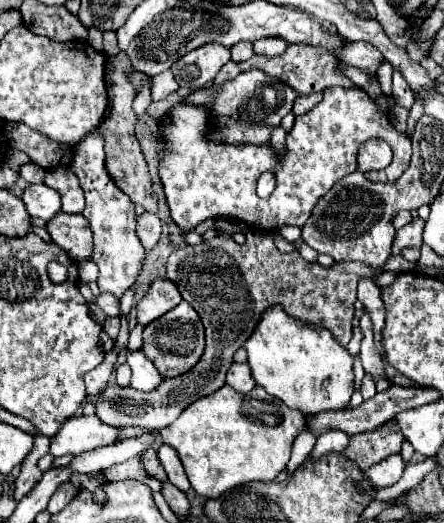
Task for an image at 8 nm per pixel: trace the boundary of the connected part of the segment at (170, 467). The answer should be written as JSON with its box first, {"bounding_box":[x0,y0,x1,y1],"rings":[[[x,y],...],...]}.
{"bounding_box":[158,445,190,491],"rings":[[[162,445],[158,449],[158,457],[160,457],[160,463],[162,463],[162,467],[164,467],[170,483],[176,485],[180,491],[190,489],[190,481],[188,481],[188,477],[184,473],[184,465],[182,465],[176,449],[172,449],[170,445]]]}

